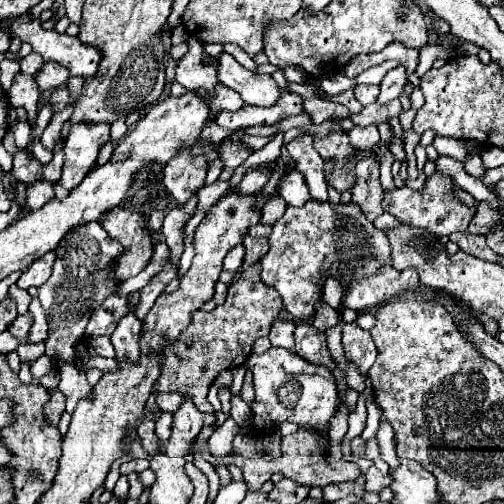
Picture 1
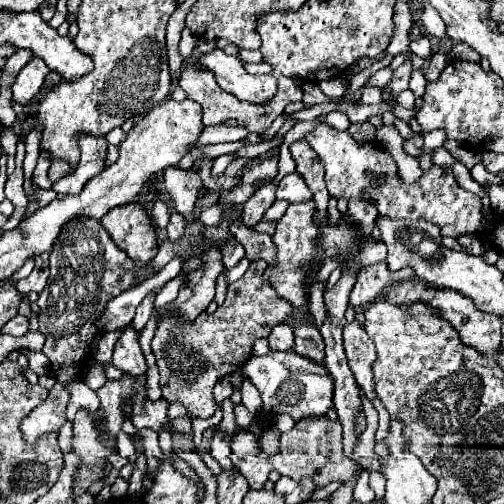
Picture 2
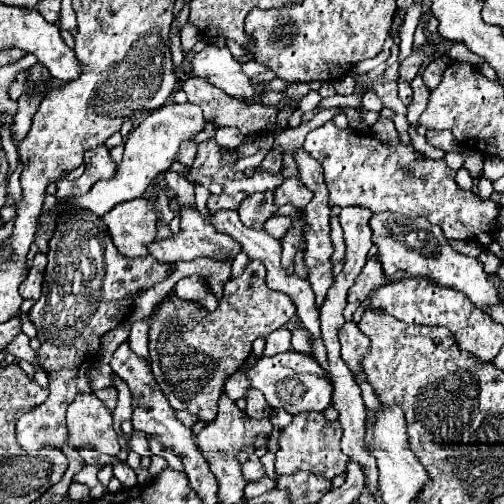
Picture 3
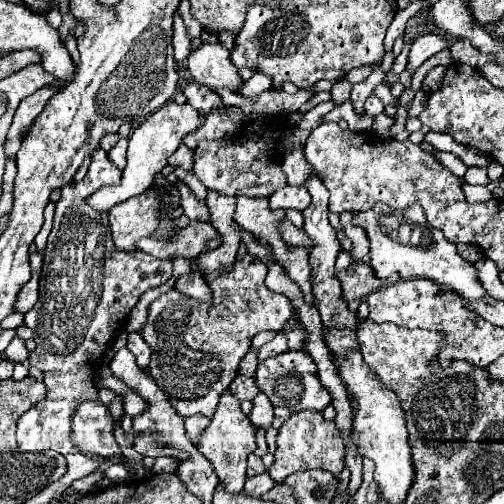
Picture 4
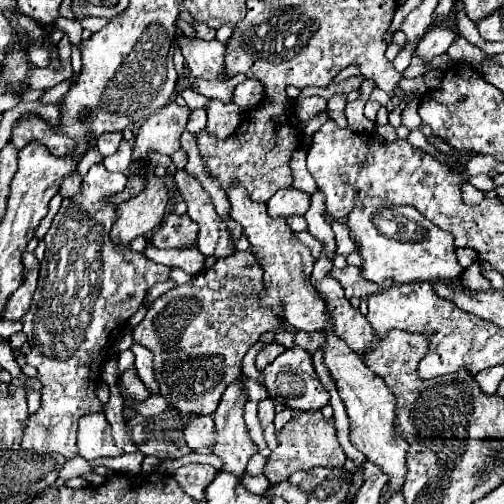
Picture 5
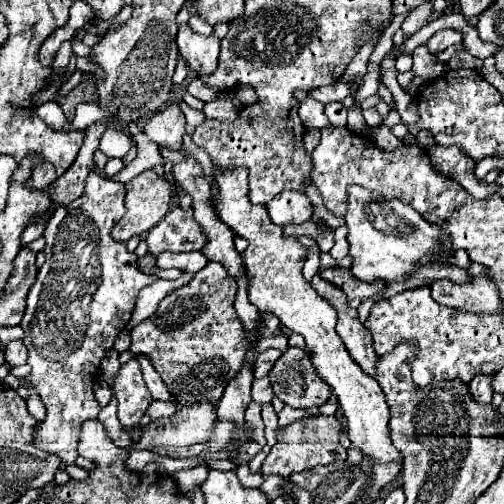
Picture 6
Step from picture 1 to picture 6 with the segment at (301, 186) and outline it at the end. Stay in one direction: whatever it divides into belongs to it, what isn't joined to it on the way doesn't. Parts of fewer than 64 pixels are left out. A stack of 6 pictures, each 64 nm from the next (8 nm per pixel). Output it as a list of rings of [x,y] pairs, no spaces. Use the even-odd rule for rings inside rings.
[[[284,190],[280,196],[270,200],[266,204],[268,216],[274,224],[286,226],[286,224],[302,224],[308,222],[312,216],[312,202],[302,192],[288,192]]]

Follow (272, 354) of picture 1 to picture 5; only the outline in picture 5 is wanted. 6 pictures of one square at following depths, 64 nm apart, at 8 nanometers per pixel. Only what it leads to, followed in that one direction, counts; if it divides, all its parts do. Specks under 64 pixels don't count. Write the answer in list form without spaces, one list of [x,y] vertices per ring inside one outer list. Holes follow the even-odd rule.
[[[298,346],[282,352],[270,366],[266,366],[260,380],[268,388],[268,394],[278,394],[276,400],[294,410],[320,410],[330,400],[328,390],[322,386],[316,370],[314,370],[310,354]]]

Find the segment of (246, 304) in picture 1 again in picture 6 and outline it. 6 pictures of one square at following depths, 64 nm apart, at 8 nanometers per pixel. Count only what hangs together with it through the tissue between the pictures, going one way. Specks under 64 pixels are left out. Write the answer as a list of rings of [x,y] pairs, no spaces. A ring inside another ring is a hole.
[[[208,262],[206,268],[202,268],[190,284],[168,294],[160,302],[154,316],[150,316],[148,320],[144,320],[136,328],[132,328],[132,344],[128,350],[134,356],[144,354],[150,358],[154,370],[162,376],[168,390],[182,406],[192,406],[192,404],[198,404],[204,400],[218,404],[220,396],[224,394],[226,384],[242,368],[248,342],[246,342],[242,324],[234,310],[234,296],[236,296],[236,280],[224,272],[222,264]]]

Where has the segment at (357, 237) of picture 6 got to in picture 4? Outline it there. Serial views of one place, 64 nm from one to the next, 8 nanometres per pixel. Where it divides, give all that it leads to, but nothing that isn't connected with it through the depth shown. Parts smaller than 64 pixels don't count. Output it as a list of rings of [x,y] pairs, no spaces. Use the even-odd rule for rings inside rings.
[[[374,204],[364,212],[356,212],[354,224],[360,226],[370,240],[370,264],[380,280],[386,280],[392,272],[398,272],[402,280],[428,278],[468,300],[488,296],[476,278],[476,268],[460,258],[456,246],[444,238],[442,230],[436,230],[428,224],[418,204],[408,206],[404,212],[388,208],[386,204]]]

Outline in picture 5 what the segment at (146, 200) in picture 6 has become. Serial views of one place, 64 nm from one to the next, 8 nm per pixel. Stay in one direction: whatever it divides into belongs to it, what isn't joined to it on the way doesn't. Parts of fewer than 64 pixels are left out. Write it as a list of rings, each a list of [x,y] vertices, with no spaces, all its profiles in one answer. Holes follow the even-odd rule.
[[[148,172],[148,184],[144,184],[144,192],[118,206],[118,220],[110,230],[110,238],[116,244],[128,246],[136,236],[148,236],[162,222],[166,214],[166,202],[168,190],[164,180],[154,176],[154,172]]]

